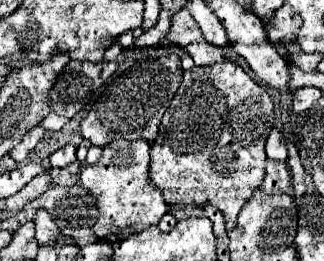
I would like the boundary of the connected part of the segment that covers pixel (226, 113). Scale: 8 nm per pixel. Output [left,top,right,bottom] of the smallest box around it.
[149,60,275,230]

